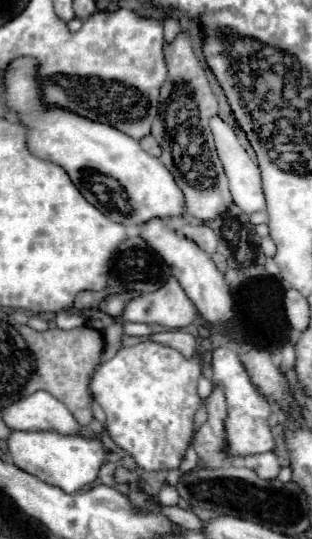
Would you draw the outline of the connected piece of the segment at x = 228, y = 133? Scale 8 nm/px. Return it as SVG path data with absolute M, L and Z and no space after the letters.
M218 115L210 117L210 131L214 135L214 143L216 143L216 151L220 155L220 161L224 165L224 171L228 175L230 181L230 191L232 191L232 199L234 203L246 213L252 215L256 211L264 211L266 203L264 203L264 193L262 193L262 185L260 185L260 169L256 165L256 161L246 153L246 149L240 145L234 129L222 121Z

